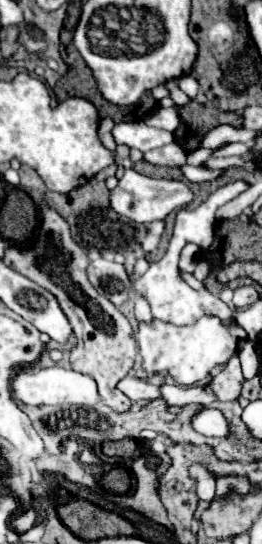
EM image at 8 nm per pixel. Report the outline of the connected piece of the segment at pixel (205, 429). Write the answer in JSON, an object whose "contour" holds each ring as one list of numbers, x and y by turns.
{"contour":[[202,410,192,418,192,426,196,432,206,436,228,436,228,422,220,410]]}

